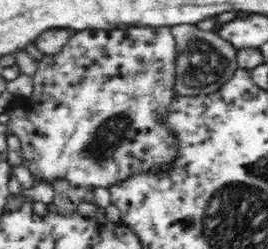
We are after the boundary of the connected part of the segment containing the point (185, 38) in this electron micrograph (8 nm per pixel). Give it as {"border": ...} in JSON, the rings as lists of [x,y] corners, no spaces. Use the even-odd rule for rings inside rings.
{"border":[[[179,24],[171,26],[176,39],[176,49],[179,54],[176,58],[176,96],[197,96],[197,94],[211,94],[219,90],[233,73],[240,67],[236,61],[237,48],[232,42],[223,40],[215,32],[199,30],[193,24]]]}

